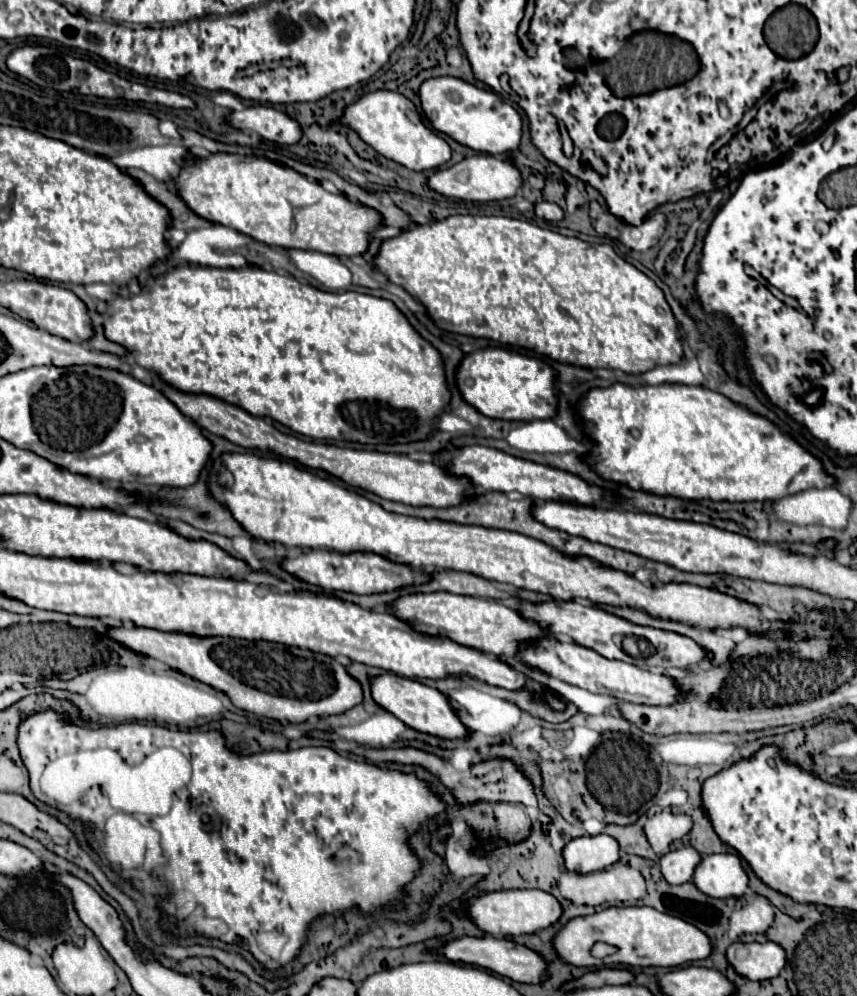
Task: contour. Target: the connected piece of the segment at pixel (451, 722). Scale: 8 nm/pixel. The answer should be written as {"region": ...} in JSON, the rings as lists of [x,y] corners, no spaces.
{"region":[[[396,674],[378,676],[372,682],[372,696],[384,710],[392,712],[406,726],[410,726],[418,732],[432,734],[432,736],[444,738],[444,740],[456,740],[456,738],[468,738],[470,736],[470,730],[460,722],[456,712],[452,712],[448,698],[442,692],[438,692],[436,688],[430,688],[418,680],[396,676]]]}

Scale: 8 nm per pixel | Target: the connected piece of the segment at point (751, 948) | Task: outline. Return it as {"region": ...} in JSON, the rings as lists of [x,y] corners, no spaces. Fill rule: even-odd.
{"region":[[[734,942],[726,950],[726,960],[732,964],[736,974],[750,978],[750,980],[768,980],[776,978],[784,964],[786,964],[786,954],[784,948],[780,948],[774,942],[752,942],[752,944],[742,944]]]}

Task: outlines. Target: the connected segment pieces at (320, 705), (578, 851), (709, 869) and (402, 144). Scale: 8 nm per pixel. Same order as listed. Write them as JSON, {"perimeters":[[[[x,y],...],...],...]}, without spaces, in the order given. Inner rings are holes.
{"perimeters":[[[[110,628],[108,636],[120,644],[162,660],[190,678],[224,692],[240,710],[272,720],[288,720],[302,724],[310,716],[336,716],[362,704],[364,694],[356,678],[352,678],[338,660],[302,648],[276,642],[250,642],[238,638],[200,638],[188,634],[168,634],[150,628]]],[[[580,836],[562,848],[562,858],[570,872],[590,874],[614,864],[620,858],[620,850],[612,836]]],[[[736,854],[702,856],[692,880],[700,892],[712,898],[738,898],[748,888],[748,876]]],[[[374,90],[360,96],[354,104],[346,106],[340,122],[352,128],[366,144],[370,144],[378,154],[410,168],[410,170],[432,170],[450,160],[450,146],[444,138],[432,132],[416,112],[414,104],[398,92]]]]}

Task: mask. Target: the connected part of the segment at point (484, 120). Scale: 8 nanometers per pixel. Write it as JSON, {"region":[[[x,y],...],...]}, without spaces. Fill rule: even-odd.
{"region":[[[440,76],[440,78],[424,80],[420,84],[418,96],[420,96],[422,110],[430,120],[432,128],[450,136],[462,146],[486,154],[504,154],[516,150],[520,144],[520,136],[522,136],[520,114],[508,102],[498,98],[498,94],[494,94],[492,90],[476,88],[460,78]]]}

